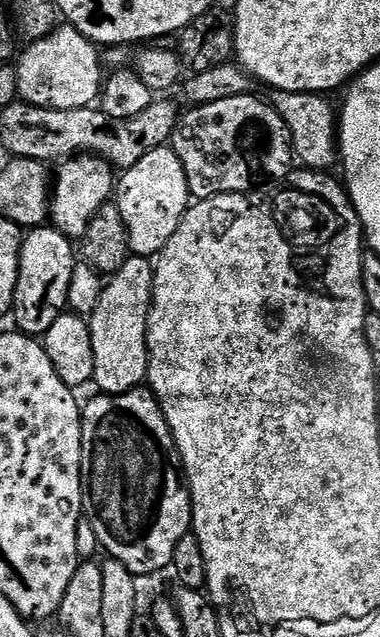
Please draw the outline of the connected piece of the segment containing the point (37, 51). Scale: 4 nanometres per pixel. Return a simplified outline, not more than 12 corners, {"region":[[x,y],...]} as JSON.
{"region":[[61,25],[16,60],[36,107],[98,102],[98,48]]}

